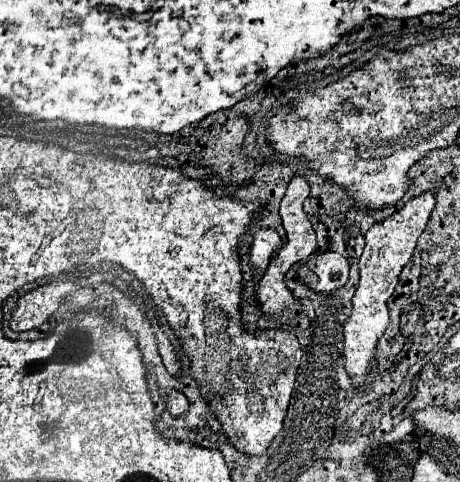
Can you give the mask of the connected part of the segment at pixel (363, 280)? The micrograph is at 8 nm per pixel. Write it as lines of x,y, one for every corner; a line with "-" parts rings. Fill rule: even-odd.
425,192
413,200
409,200
403,208
399,208
393,216
385,218
383,222
373,224
365,234
365,250
359,260
359,286
353,296
353,310
349,320
343,324
343,357
345,370
355,384
360,388
367,388
367,378
371,374
371,364
377,352
377,342
383,336
389,324
389,308
387,300
391,298
397,282
399,272
407,264
417,244
417,238
425,230
429,214
435,206
435,196

